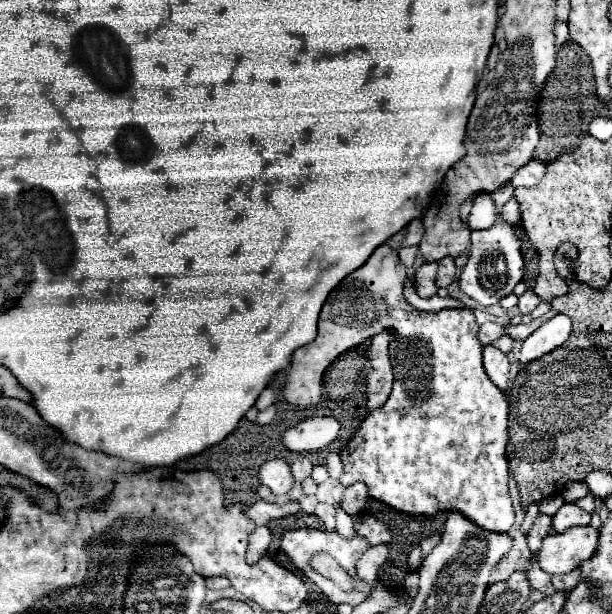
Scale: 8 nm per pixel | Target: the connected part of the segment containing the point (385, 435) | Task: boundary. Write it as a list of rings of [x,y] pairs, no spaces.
[[[381,245],[367,261],[365,265],[361,265],[357,271],[353,271],[351,275],[347,275],[327,297],[323,309],[321,309],[321,315],[319,315],[319,333],[317,333],[317,339],[301,349],[297,349],[293,353],[293,359],[291,359],[291,367],[289,367],[289,375],[285,379],[285,389],[283,389],[283,399],[291,405],[295,405],[297,409],[309,409],[313,405],[317,405],[319,401],[323,399],[323,373],[325,369],[339,357],[343,355],[345,351],[357,347],[359,343],[363,343],[367,337],[373,337],[377,335],[379,331],[383,329],[389,329],[393,331],[393,339],[389,343],[389,357],[391,357],[391,365],[393,365],[393,375],[395,375],[395,383],[393,383],[393,393],[391,397],[387,399],[387,403],[375,411],[371,411],[365,421],[361,423],[359,431],[349,439],[349,443],[345,445],[345,449],[341,451],[341,461],[343,461],[343,473],[339,477],[339,481],[343,485],[351,485],[351,483],[365,483],[367,485],[367,493],[369,497],[393,507],[395,511],[403,511],[407,515],[423,515],[423,517],[429,517],[429,515],[437,515],[439,511],[457,511],[461,515],[465,515],[471,523],[475,523],[477,527],[481,529],[487,529],[487,531],[493,531],[493,533],[507,533],[509,527],[513,525],[513,519],[515,519],[515,513],[513,513],[513,507],[511,507],[511,497],[509,497],[509,489],[507,489],[507,479],[509,479],[509,469],[507,469],[507,459],[505,459],[505,447],[507,447],[507,415],[509,415],[509,403],[507,403],[507,397],[501,389],[497,389],[489,379],[487,379],[487,373],[483,371],[482,363],[482,350],[483,345],[479,343],[477,339],[477,331],[479,331],[479,325],[475,321],[475,315],[471,309],[467,307],[461,307],[461,309],[441,309],[437,313],[425,313],[425,311],[417,311],[415,307],[411,307],[405,297],[403,297],[403,281],[405,281],[405,275],[407,275],[407,269],[405,265],[399,261],[397,257],[397,251],[391,249],[389,245]]]

